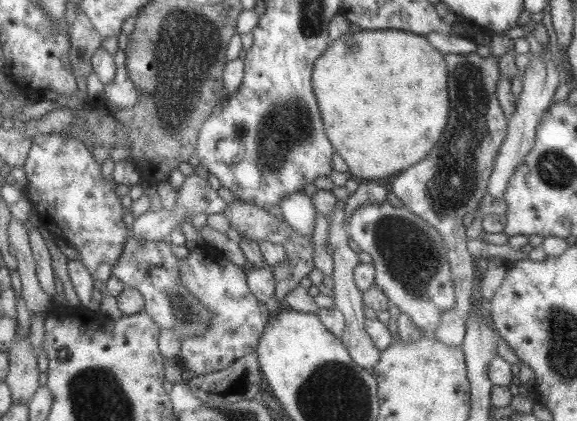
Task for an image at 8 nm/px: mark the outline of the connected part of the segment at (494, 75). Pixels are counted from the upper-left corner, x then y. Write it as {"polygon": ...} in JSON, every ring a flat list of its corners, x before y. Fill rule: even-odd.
{"polygon":[[478,54,443,55,447,70,447,95,450,104,448,122,438,138,438,144,426,154,422,162,408,166,390,182,390,192,404,205,433,226,447,248,450,279,454,289,455,308,466,318,469,313,473,270,471,254,467,249,462,216,474,212,485,195,493,161,507,132,507,122,500,108,496,87,499,81,498,63,493,55,482,58]]}

